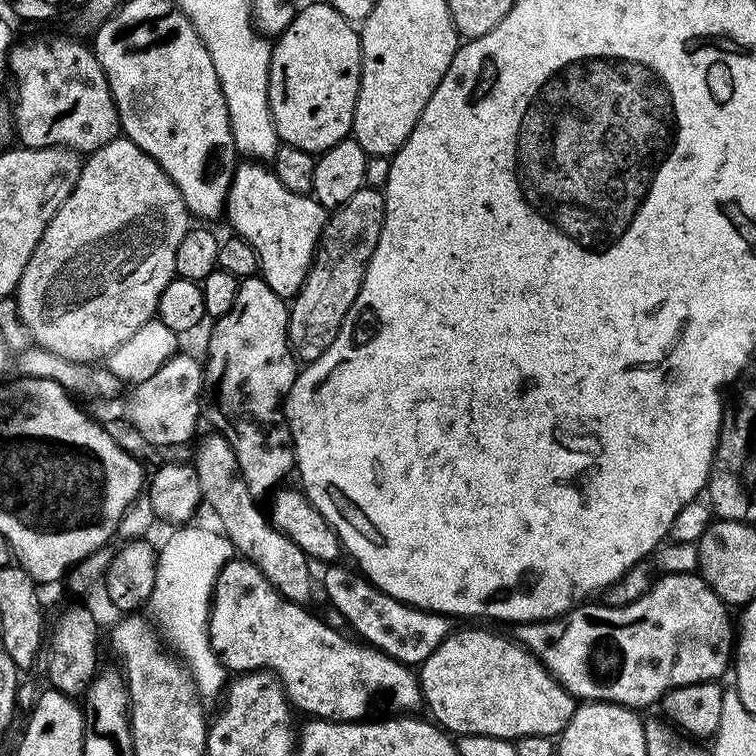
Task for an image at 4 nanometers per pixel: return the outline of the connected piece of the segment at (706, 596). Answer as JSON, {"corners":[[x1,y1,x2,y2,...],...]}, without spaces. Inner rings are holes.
{"corners":[[669,572,661,575,657,579,655,586,646,594,642,594,642,598,638,598,638,602,630,602,630,606,610,606,603,602,597,602,597,604,588,603,592,602,584,602,579,606,573,606,563,616,556,616,553,620,534,620,530,624,515,625,514,628,514,632,516,632,514,633,515,639,523,644,532,655,537,656,544,664,545,670,568,691,569,696,577,701,591,702,601,700,607,704,621,704,624,708,644,710,647,704,652,704,655,700,656,703,661,701,665,694,674,688,719,681,721,679,719,676,724,671,727,673,733,663,734,624,733,621,732,624,728,621,729,609,724,601,718,598,718,594,714,594,714,590,705,582,703,576,696,572]]}

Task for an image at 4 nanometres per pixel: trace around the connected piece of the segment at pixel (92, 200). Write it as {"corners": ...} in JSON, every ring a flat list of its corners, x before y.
{"corners":[[117,138,91,153,83,161,80,176,76,180,71,194,66,198,66,202,62,202,62,206,58,206,54,218,50,218,50,222,38,242,38,246,34,246,34,254,30,254,30,262,26,262,26,270,22,270,22,278,14,293,17,312,31,339,45,350,52,351,58,358,68,359,72,363,95,365,97,362,107,361,108,355,114,350,118,350,118,346,122,346,122,342,126,342,126,338,131,338,141,326,146,326,146,322,155,317,158,298,162,294,162,290,166,290,168,283,177,279,174,254,178,254,178,242,182,242,189,227,190,213,188,207,184,205,182,194,176,189,172,179,164,173,162,166,158,166,158,162,154,158,150,158,150,154,143,152,133,140]]}

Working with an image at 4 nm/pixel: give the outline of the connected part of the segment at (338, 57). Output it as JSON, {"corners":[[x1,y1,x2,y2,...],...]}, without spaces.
{"corners":[[326,2,320,4,308,4,301,7,293,16,291,22,286,26,286,30,280,33,278,39,272,44,272,57,268,67,268,105,270,114,274,122,274,130,278,134,281,144,298,146,298,150,306,150,313,154,319,154,330,150,338,142,349,139,354,122,354,106,358,98,358,86,360,85,360,34,357,25,353,21,346,19,334,6]]}

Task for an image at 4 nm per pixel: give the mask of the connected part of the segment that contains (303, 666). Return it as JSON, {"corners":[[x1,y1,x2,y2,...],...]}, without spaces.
{"corners":[[233,558,220,571,212,589,212,607,208,610,208,641,220,665,232,674,264,670,280,681,293,709,322,720,363,722,385,714,408,714,421,707,420,681,407,664,400,664,351,635,343,636,336,628,323,624,303,604,287,600,258,570,251,560]]}

